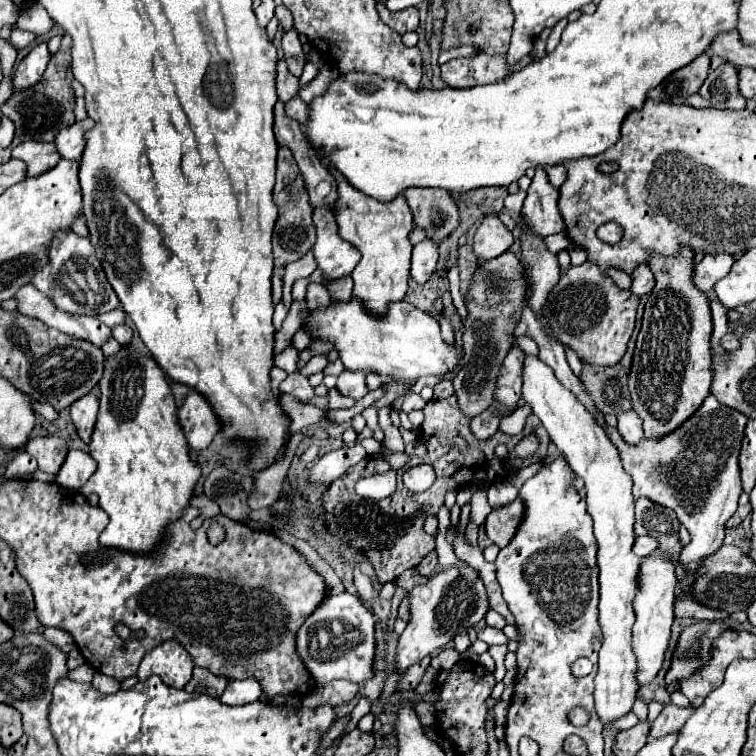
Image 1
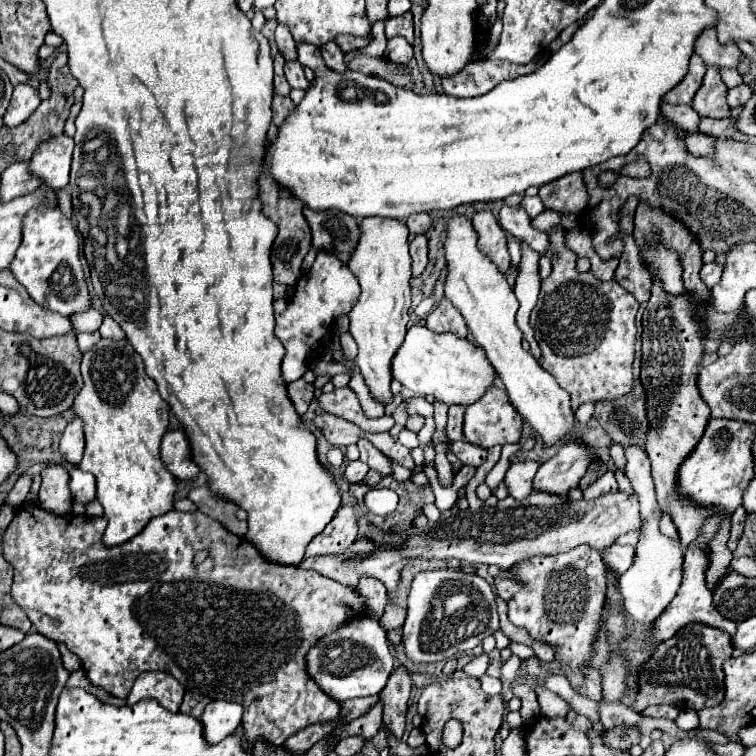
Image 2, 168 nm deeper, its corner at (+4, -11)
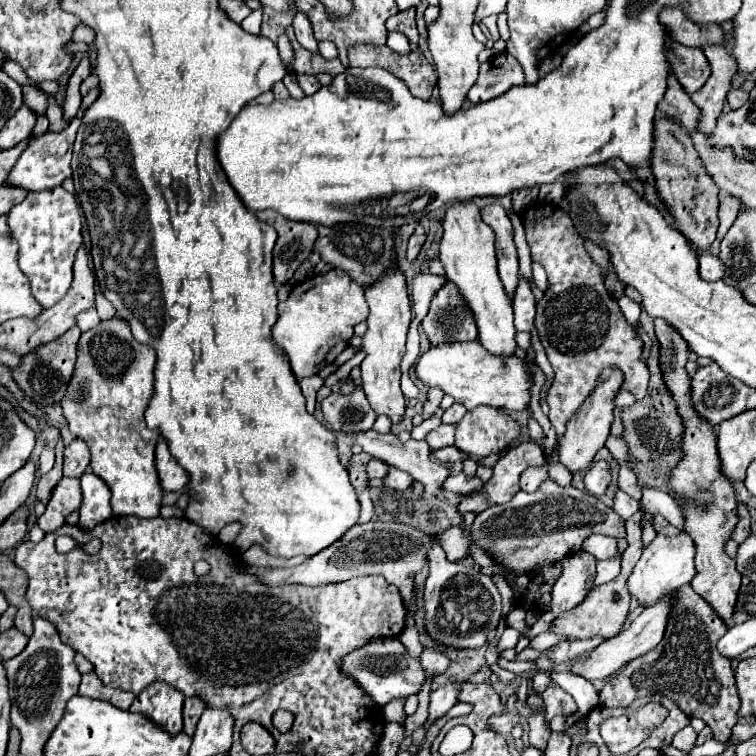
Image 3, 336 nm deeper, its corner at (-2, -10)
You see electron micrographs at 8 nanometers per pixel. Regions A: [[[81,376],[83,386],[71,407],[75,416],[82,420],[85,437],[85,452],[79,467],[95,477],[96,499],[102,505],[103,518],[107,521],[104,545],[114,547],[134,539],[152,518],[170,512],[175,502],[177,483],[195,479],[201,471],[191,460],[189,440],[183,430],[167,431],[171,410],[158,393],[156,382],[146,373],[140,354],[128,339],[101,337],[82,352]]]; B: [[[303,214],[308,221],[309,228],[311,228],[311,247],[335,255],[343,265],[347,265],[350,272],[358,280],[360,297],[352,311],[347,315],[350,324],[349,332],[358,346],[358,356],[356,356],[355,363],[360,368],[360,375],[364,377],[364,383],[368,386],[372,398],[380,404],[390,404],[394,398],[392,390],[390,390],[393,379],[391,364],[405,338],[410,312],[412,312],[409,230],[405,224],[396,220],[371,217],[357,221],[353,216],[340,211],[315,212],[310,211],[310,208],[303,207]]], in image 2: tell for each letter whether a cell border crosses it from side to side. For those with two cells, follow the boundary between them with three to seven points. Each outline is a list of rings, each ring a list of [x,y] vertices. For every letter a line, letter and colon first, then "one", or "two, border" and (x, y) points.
A: two, border (167, 431), (161, 437), (158, 445), (158, 455), (162, 465), (177, 482)
B: two, border (359, 221), (360, 238), (347, 265)

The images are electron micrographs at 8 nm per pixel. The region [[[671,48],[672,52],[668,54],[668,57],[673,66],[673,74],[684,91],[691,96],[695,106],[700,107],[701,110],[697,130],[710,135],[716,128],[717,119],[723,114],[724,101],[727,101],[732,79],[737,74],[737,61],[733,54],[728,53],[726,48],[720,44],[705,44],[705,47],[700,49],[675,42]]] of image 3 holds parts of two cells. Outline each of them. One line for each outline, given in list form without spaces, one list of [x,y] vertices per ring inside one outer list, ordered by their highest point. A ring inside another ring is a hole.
[[[675,42],[672,44],[671,48],[672,52],[671,54],[668,54],[668,57],[673,66],[673,74],[675,75],[676,80],[680,82],[681,87],[684,88],[684,91],[691,96],[697,89],[701,89],[711,75],[708,58],[706,58],[704,50],[697,47],[688,47]]]
[[[705,44],[703,50],[710,64],[711,75],[691,98],[701,110],[697,130],[710,135],[716,128],[717,119],[723,114],[724,101],[727,101],[732,79],[737,74],[737,61],[720,44]]]

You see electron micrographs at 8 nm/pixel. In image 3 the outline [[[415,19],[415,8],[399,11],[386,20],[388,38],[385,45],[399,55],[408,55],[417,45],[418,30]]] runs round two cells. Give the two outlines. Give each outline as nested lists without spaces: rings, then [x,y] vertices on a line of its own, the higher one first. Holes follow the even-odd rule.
[[[415,8],[399,11],[396,15],[392,15],[392,17],[386,20],[388,32],[403,33],[414,46],[416,46],[419,41],[419,31],[416,26]]]
[[[389,32],[387,42],[385,43],[392,51],[399,55],[408,55],[415,49],[414,45],[409,42],[406,35],[403,33]]]

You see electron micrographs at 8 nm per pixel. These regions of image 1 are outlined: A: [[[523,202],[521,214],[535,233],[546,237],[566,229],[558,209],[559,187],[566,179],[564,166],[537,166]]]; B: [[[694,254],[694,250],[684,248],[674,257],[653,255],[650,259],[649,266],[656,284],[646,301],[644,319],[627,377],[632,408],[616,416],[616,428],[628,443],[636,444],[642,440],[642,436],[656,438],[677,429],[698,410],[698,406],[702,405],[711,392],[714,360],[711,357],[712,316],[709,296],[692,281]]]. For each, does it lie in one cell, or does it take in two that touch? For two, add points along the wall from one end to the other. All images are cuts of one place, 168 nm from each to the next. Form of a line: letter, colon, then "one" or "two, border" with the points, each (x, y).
A: two, border (544, 168), (547, 180), (558, 189)
B: two, border (632, 407), (641, 419), (643, 435)

